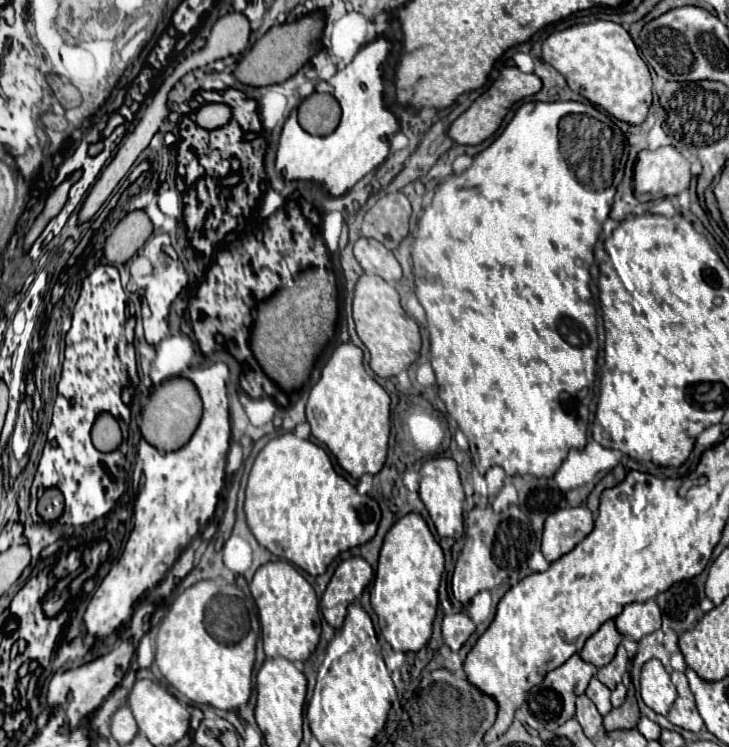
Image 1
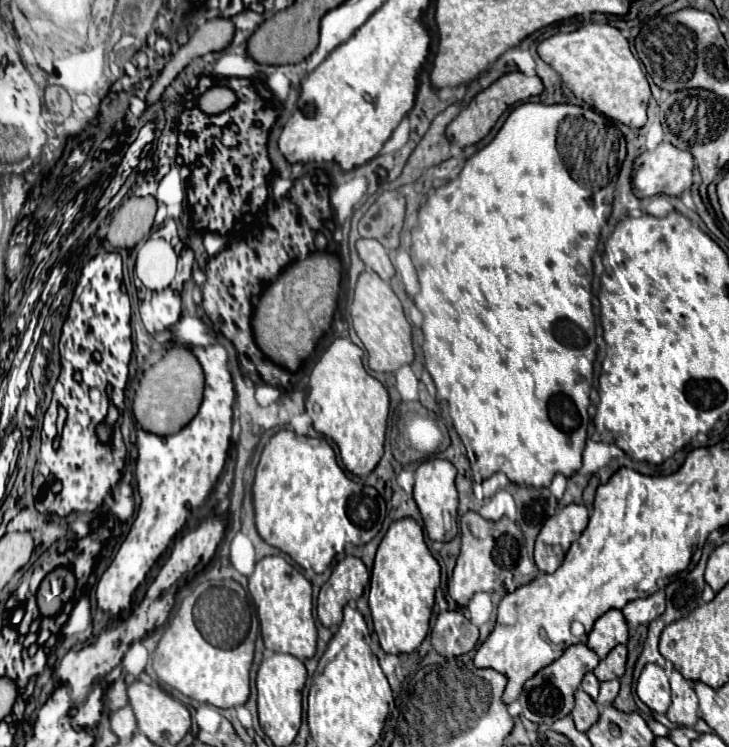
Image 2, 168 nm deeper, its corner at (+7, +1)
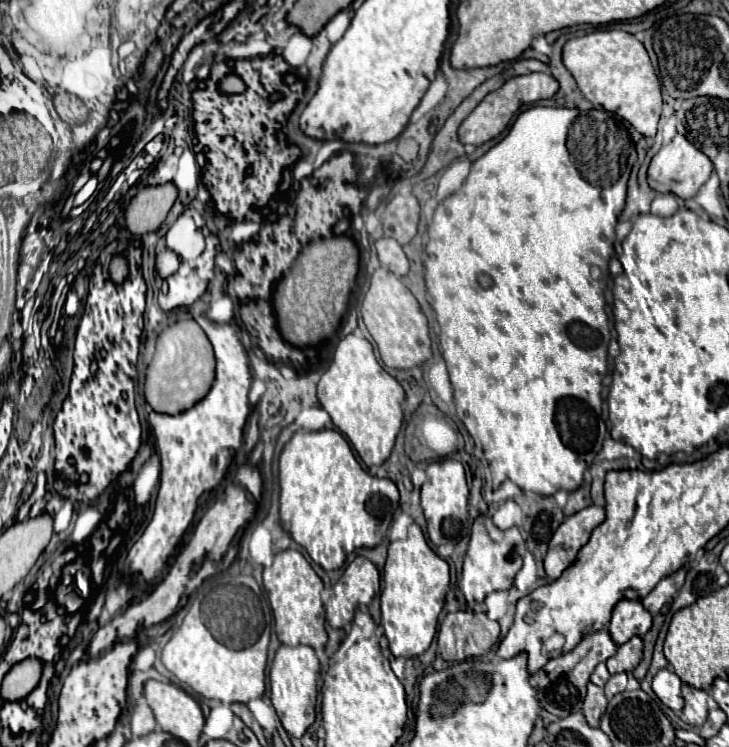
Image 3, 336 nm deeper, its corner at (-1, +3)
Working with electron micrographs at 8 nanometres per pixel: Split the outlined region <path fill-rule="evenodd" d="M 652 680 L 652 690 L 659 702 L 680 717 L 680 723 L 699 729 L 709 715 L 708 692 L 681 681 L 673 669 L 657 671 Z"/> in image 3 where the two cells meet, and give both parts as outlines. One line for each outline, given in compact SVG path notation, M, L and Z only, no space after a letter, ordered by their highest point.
M670 667L658 670L653 678L652 690L659 702L668 707L673 714L679 713L685 704L681 693L683 681Z
M683 683L681 685L682 698L684 698L684 708L682 708L677 717L680 717L680 723L691 725L694 729L699 729L707 721L709 715L708 692L704 689L697 689L692 685Z

